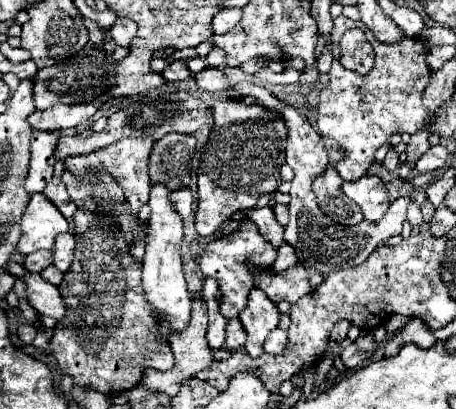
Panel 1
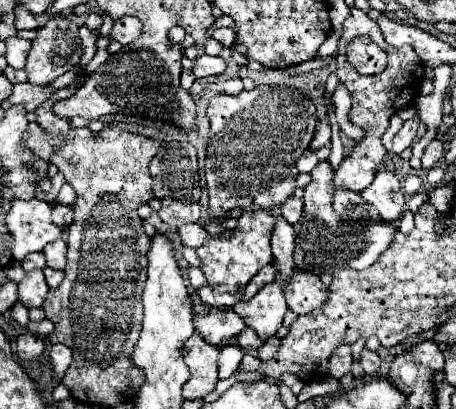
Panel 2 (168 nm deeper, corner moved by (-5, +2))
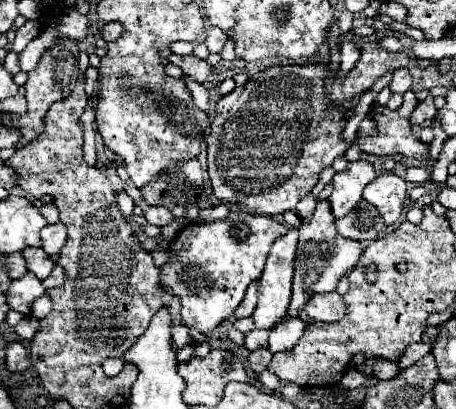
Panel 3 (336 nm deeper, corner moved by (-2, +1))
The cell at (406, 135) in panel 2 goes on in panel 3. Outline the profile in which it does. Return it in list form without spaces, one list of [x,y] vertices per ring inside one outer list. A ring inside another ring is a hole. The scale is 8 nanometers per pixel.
[[[429,95],[427,99],[419,101],[419,105],[417,105],[415,111],[411,113],[409,121],[411,121],[411,125],[419,125],[421,121],[425,121],[425,119],[433,119],[435,115],[437,115],[437,109],[435,109],[435,105],[433,105],[433,95]]]

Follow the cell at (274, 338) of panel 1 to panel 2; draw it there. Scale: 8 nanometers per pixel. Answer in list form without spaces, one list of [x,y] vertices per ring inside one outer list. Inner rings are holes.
[[[278,336],[268,338],[268,340],[264,342],[264,346],[258,350],[258,358],[260,358],[262,362],[270,360],[270,358],[272,358],[272,356],[278,352],[278,346],[280,346],[280,338],[278,338]]]

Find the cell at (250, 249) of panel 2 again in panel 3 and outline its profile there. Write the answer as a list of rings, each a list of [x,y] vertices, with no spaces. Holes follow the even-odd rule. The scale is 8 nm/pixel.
[[[231,209],[223,221],[187,225],[169,245],[169,263],[161,267],[161,285],[165,283],[163,287],[181,299],[183,323],[207,333],[227,319],[245,297],[247,285],[263,273],[273,241],[285,235],[285,231],[287,227],[269,215],[241,213],[237,209]],[[237,223],[247,225],[247,239],[237,239],[231,233]]]

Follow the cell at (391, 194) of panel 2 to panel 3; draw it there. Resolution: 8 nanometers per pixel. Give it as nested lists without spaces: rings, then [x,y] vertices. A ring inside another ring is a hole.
[[[383,173],[365,187],[363,199],[377,207],[387,225],[395,225],[407,205],[407,183],[393,173]]]

